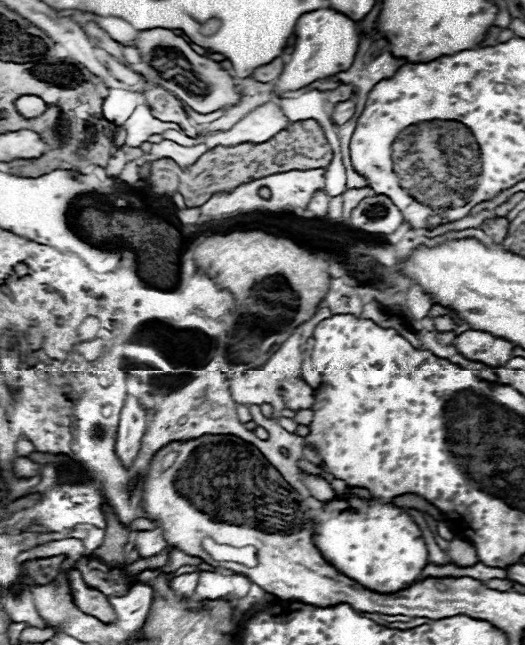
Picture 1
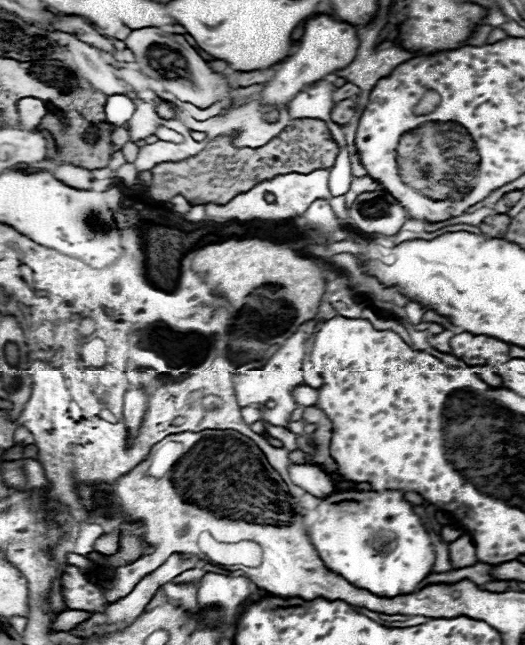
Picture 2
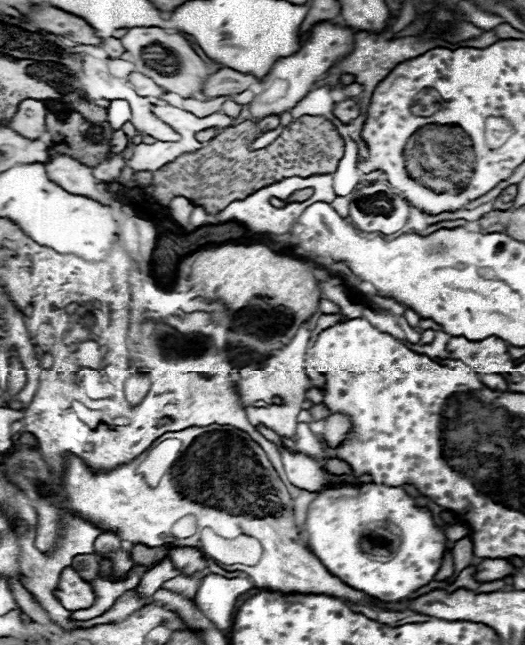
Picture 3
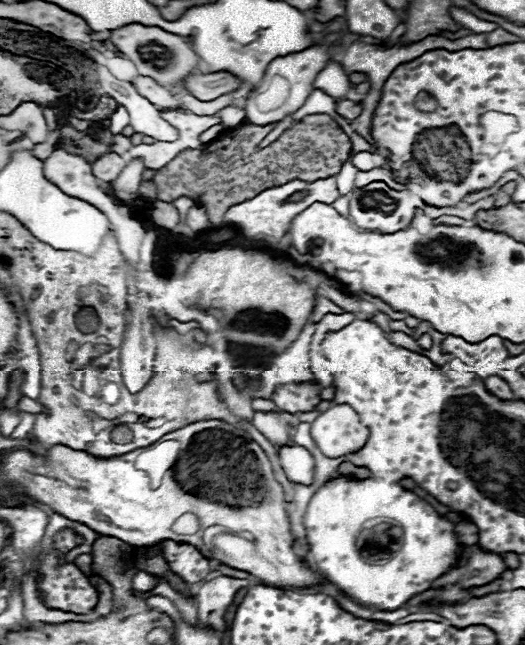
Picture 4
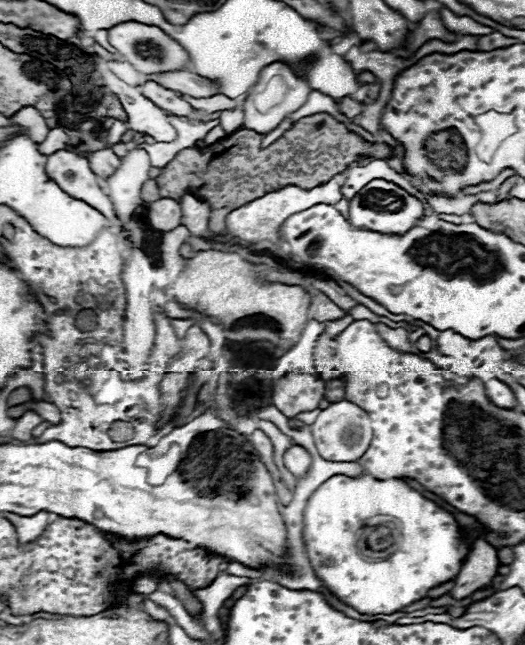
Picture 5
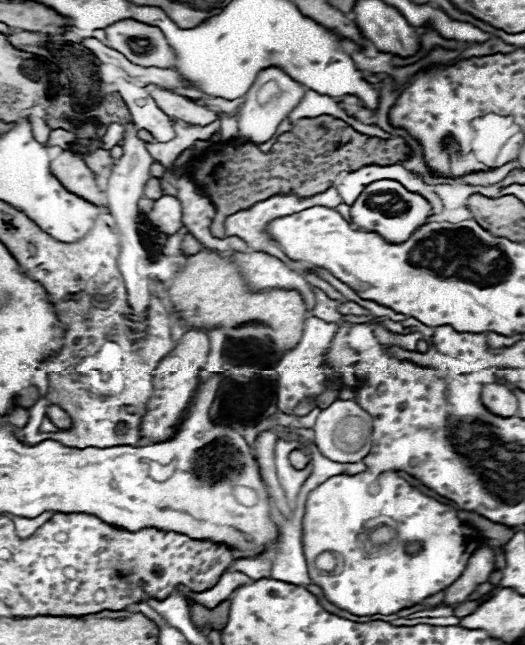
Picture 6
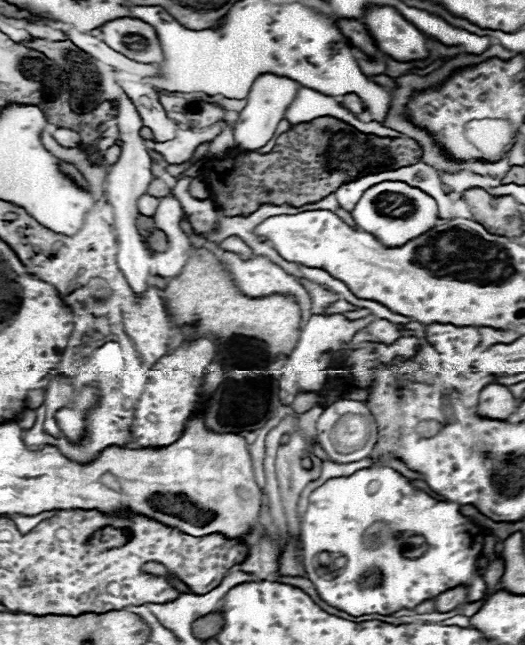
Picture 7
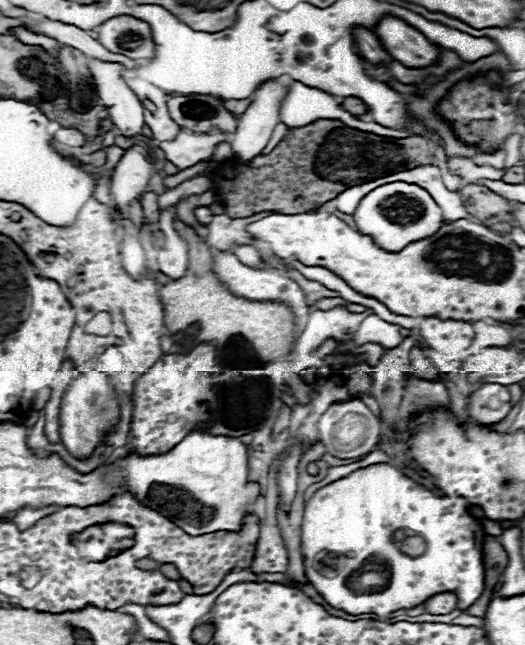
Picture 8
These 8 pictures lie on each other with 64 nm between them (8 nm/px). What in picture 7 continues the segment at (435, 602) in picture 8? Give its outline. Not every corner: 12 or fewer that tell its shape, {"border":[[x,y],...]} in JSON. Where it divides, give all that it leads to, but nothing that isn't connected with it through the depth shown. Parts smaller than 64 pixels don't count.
{"border":[[454,586],[436,596],[436,610],[464,604],[466,586]]}

